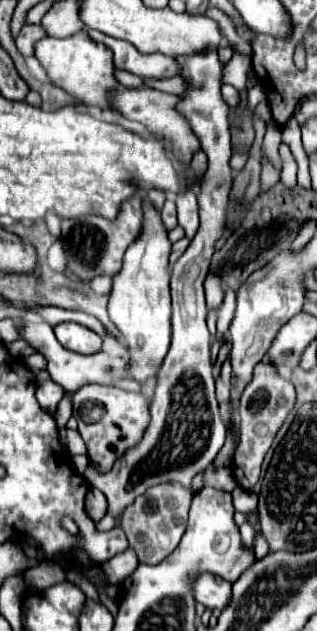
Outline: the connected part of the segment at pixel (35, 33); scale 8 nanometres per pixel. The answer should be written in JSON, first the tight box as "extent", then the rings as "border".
{"extent":[16,25,46,57],"border":[[[24,25],[20,35],[16,37],[16,47],[24,57],[34,57],[34,45],[42,37],[46,37],[46,33],[40,25]]]}

